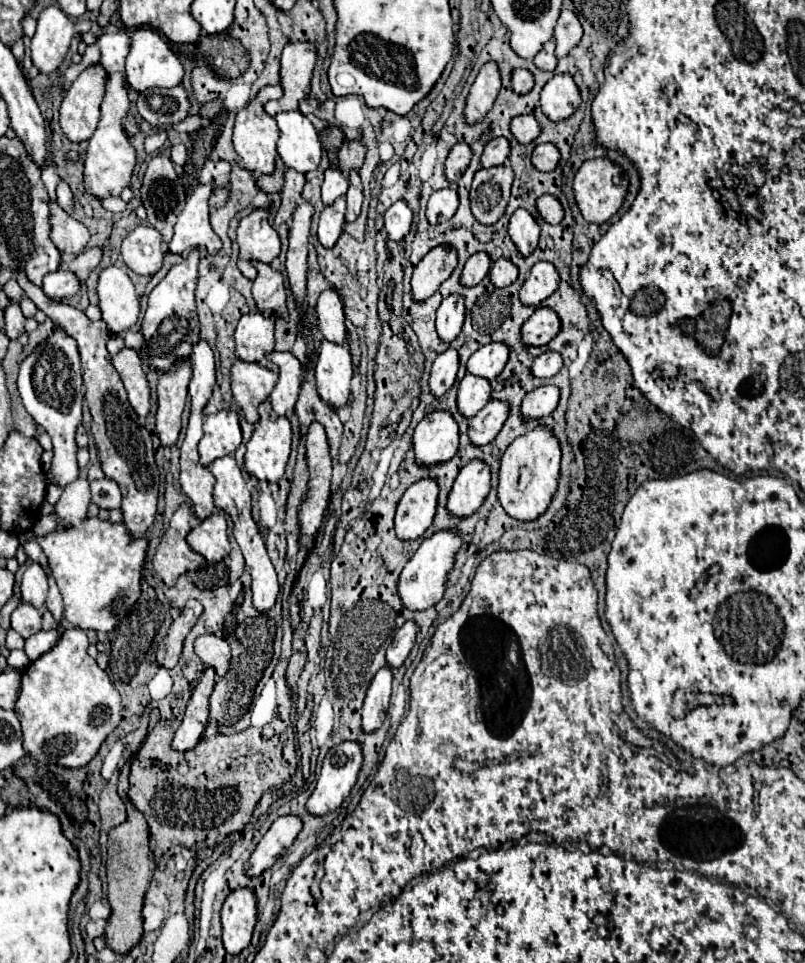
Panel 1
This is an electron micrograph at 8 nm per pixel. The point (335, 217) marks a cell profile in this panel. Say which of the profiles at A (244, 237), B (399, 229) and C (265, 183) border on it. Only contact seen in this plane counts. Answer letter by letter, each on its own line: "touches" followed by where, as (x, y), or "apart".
A: apart
B: apart
C: apart

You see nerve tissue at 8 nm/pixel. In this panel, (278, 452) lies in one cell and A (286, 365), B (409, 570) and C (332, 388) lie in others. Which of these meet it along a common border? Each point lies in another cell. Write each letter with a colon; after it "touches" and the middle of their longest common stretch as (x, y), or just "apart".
A: touches (271, 410)
B: apart
C: apart

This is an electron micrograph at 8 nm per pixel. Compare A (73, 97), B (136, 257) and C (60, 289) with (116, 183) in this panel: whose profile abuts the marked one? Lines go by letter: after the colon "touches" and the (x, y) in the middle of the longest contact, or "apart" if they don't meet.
A: touches (100, 108)
B: apart
C: apart

